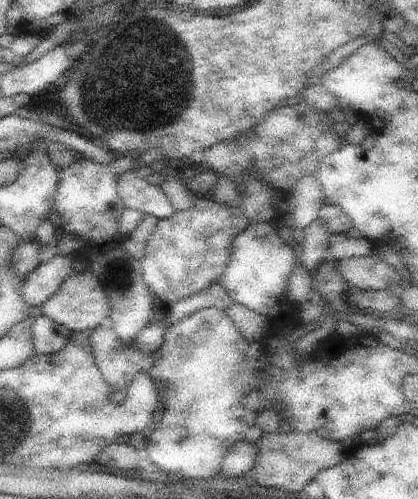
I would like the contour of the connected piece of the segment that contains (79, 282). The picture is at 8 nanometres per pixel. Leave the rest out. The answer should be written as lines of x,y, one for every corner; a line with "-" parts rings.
90,269
69,275
50,299
42,305
43,314
54,323
66,326
68,330
88,331
106,325
110,321
111,305
105,287
94,277

